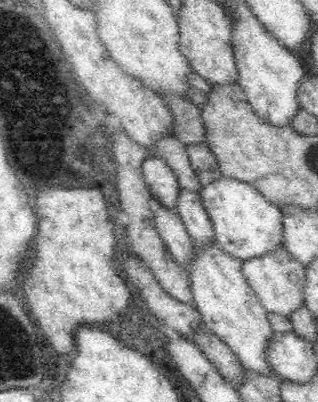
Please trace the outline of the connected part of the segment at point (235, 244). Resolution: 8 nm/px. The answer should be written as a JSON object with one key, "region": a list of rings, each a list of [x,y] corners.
{"region":[[[221,176],[213,184],[201,188],[201,200],[209,220],[213,222],[217,244],[239,260],[255,260],[259,256],[267,256],[285,248],[283,244],[283,222],[281,210],[273,202],[269,202],[257,188],[245,184],[243,180],[233,180]]]}

